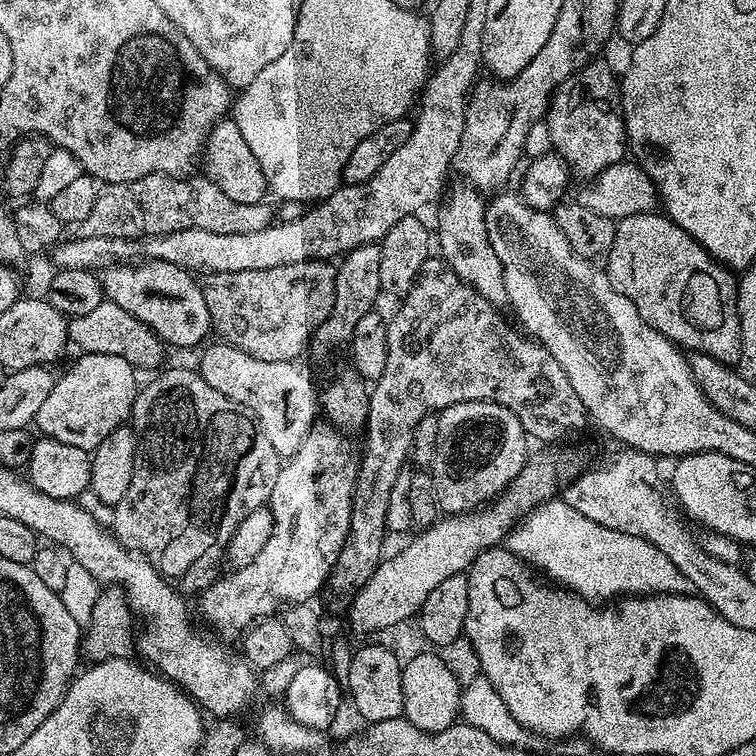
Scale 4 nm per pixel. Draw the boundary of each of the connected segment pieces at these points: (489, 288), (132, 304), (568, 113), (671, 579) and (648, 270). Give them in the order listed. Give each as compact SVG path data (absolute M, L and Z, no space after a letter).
M461 183L452 193L448 192L443 197L444 205L441 206L440 217L436 220L437 226L440 227L441 253L439 252L439 255L445 264L452 267L454 274L462 278L462 282L478 290L478 294L482 294L482 298L489 300L495 308L503 309L508 304L506 282L502 262L498 254L494 254L494 246L486 230L486 218L484 217L486 200L475 187Z
M149 259L144 263L138 289L128 288L125 263L116 262L111 265L113 268L105 267L99 273L105 297L153 328L165 345L173 344L176 348L192 348L200 343L203 345L204 335L210 332L213 325L205 300L206 292L196 285L197 277L186 268L162 260Z
M596 58L591 62L584 63L579 69L577 69L576 72L572 73L571 76L568 76L563 82L561 82L561 84L559 84L559 87L551 97L551 101L546 113L546 123L549 130L548 144L551 145L551 147L556 147L553 148L555 155L567 161L567 163L570 165L571 171L573 168L574 171L580 174L586 174L586 176L596 175L597 173L602 171L603 168L607 166L607 164L621 163L621 161L625 159L624 148L626 152L626 145L628 144L628 133L624 131L624 106L620 94L620 82L617 73L612 73L611 66L608 64L603 64L603 62L599 59L600 58Z
M563 498L546 500L533 508L508 533L507 544L514 555L520 556L516 558L539 570L549 581L592 602L608 602L629 594L684 594L690 588L687 578L658 546L590 522Z
M653 210L622 218L617 223L616 237L606 257L606 271L614 290L630 298L638 314L642 314L650 326L659 328L662 335L672 338L675 332L680 332L685 349L688 347L712 356L724 365L735 365L735 360L741 359L740 316L736 312L737 277L725 265L713 260L689 232L682 230L682 226L666 214Z

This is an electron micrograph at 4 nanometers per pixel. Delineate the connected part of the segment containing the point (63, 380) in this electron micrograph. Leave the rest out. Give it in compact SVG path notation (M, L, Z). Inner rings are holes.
M85 352L77 357L69 366L68 373L57 379L46 402L38 410L34 424L56 444L96 450L123 420L125 423L131 417L132 403L136 401L138 391L138 372L130 362L126 362L126 358L114 354Z

